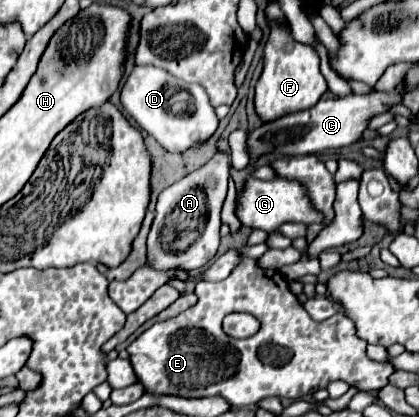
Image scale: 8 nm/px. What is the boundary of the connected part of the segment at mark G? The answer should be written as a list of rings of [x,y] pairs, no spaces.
[[[247,178],[241,188],[241,194],[237,194],[235,216],[241,220],[243,226],[249,226],[253,230],[259,228],[265,232],[271,232],[285,222],[309,224],[321,218],[321,214],[317,214],[317,210],[309,206],[309,198],[305,198],[305,190],[301,190],[301,186],[297,186],[295,182],[281,182],[281,180],[265,182],[265,180],[255,180],[255,178]]]

